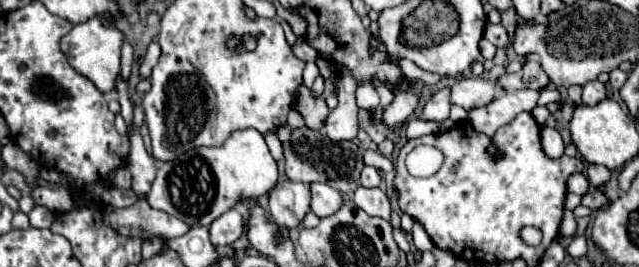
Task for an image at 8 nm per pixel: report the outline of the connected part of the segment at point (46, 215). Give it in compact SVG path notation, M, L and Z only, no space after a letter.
M35 205L27 217L29 217L31 227L35 227L35 229L47 229L53 223L53 213L41 205Z

